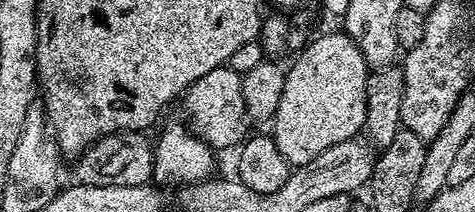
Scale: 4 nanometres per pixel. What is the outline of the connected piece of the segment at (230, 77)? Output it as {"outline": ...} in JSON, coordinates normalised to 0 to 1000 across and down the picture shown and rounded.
{"outline":[[[467,311],[444,330],[444,349],[427,349],[427,368],[413,377],[385,439],[392,547],[387,561],[396,599],[413,623],[425,670],[451,708],[491,693],[497,703],[526,618],[522,604],[528,585],[516,538],[507,368],[509,344],[497,340],[493,321]]]}

